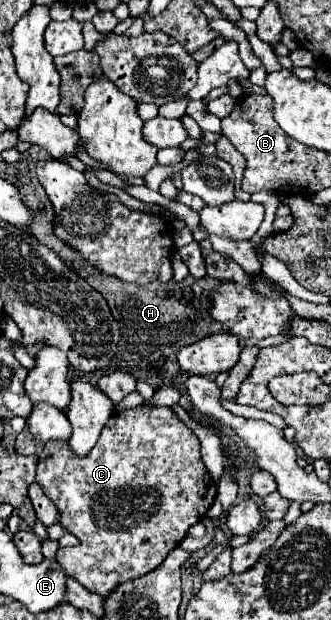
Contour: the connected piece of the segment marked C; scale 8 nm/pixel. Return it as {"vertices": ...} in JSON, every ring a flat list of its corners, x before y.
{"vertices":[[142,404,142,406,136,406,136,408,130,408,130,410,122,410,118,414,112,414,112,418,108,420,108,424,104,426,96,446,90,450,90,454,86,454,86,458,76,458,76,454,70,450,70,444,68,442,46,442,40,456,38,456,38,472,36,472,36,482,40,484,42,492,46,496,50,496,50,500,54,502,54,506,58,508,58,524,68,532,68,534,74,534,80,544,78,546,72,546,72,548,62,548,58,550,56,554,56,560,58,564,66,570,66,576,74,578,76,582,80,582,84,588,92,590,92,592,98,592,102,596,106,594,112,594,114,588,122,582,128,582,128,580,134,580,134,578,140,578,148,572,152,572,154,568,160,566,160,562,164,562,166,554,170,550,174,550,182,538,188,534,188,528,194,526,196,522,204,520,206,518,206,512,208,508,212,506,214,498,216,498,216,484,214,480,210,478,202,458,200,458,200,440,178,420,178,416,172,412,172,408,168,406,148,406,148,404]]}

